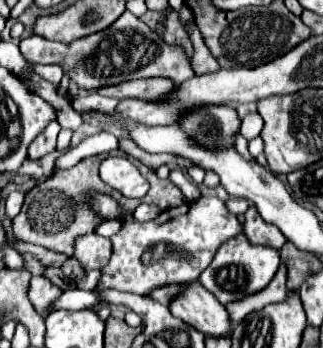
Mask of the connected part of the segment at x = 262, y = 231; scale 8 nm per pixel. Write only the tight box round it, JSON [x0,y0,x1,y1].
[245,206,285,250]

